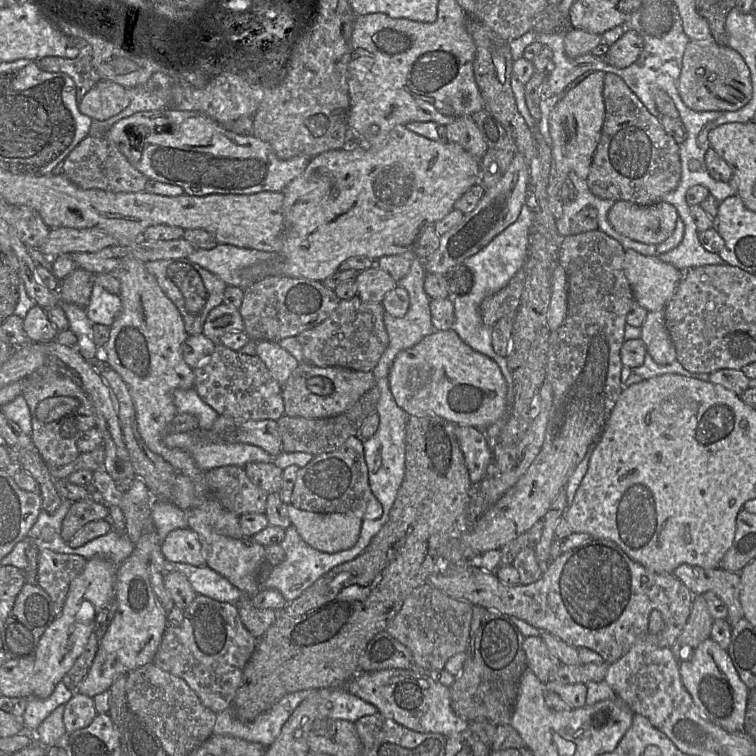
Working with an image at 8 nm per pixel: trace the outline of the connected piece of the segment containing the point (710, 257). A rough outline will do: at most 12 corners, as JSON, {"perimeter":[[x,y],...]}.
{"perimeter":[[672,192],[662,202],[672,204],[684,223],[684,237],[658,258],[680,271],[725,264],[719,253],[706,250],[684,200]]}

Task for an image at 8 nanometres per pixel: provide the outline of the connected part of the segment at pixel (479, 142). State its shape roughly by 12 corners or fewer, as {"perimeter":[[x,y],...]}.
{"perimeter":[[471,116],[447,125],[448,142],[478,162],[488,150]]}

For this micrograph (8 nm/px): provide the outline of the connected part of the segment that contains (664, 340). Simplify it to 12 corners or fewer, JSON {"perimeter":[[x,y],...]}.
{"perimeter":[[664,309],[648,312],[641,330],[657,364],[677,360]]}

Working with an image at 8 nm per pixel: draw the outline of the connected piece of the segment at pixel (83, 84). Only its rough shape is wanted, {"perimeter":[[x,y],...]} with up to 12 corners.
{"perimeter":[[67,36],[76,58],[48,56],[33,62],[43,71],[70,76],[79,104],[100,81],[93,49]]}

